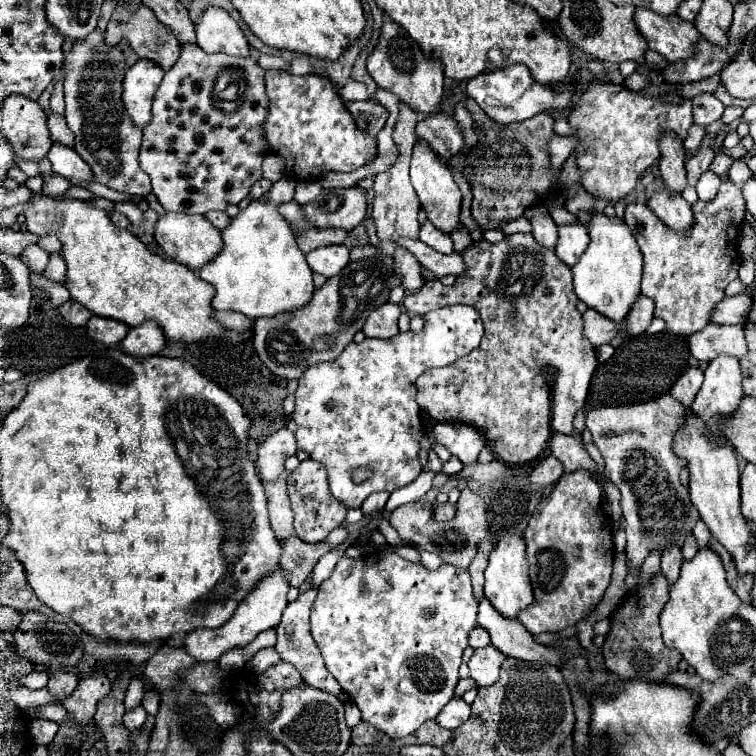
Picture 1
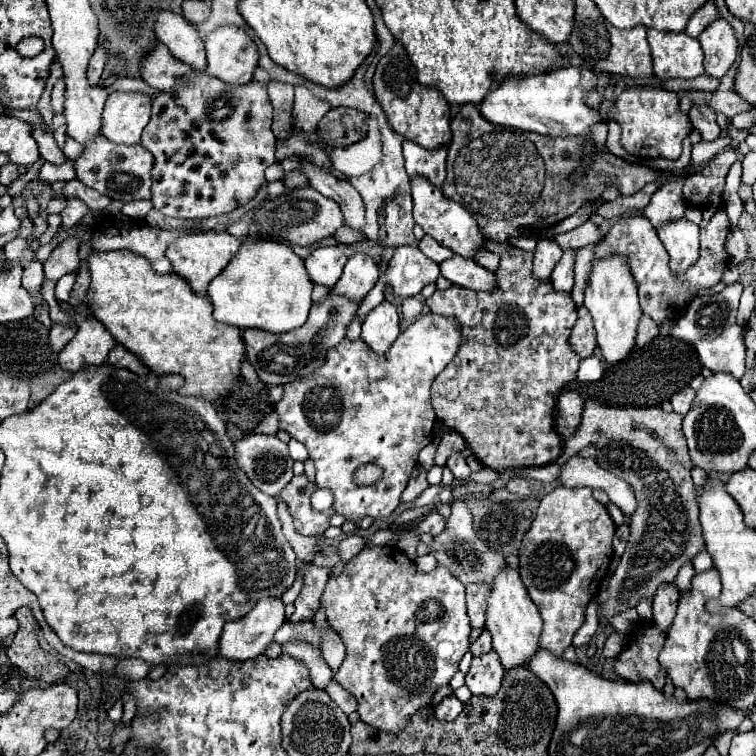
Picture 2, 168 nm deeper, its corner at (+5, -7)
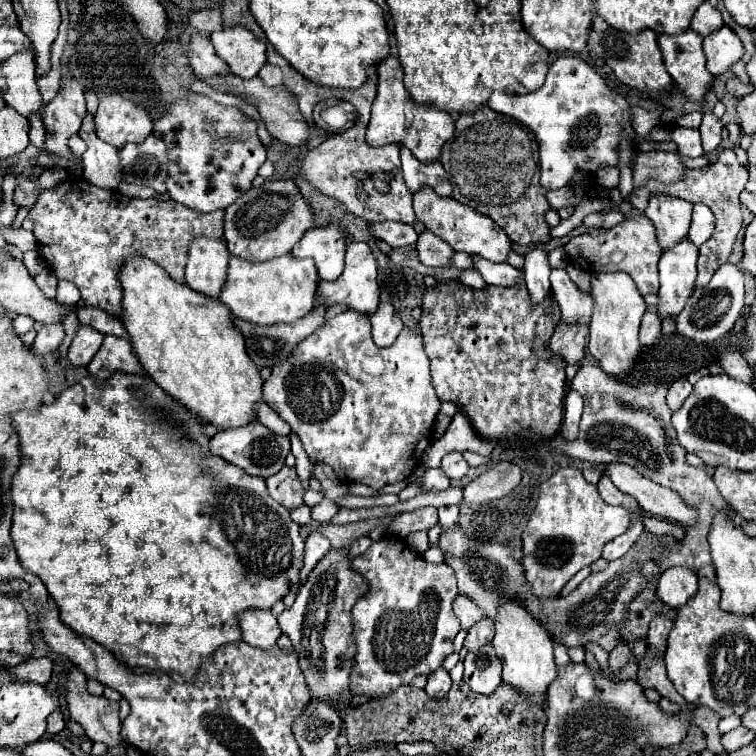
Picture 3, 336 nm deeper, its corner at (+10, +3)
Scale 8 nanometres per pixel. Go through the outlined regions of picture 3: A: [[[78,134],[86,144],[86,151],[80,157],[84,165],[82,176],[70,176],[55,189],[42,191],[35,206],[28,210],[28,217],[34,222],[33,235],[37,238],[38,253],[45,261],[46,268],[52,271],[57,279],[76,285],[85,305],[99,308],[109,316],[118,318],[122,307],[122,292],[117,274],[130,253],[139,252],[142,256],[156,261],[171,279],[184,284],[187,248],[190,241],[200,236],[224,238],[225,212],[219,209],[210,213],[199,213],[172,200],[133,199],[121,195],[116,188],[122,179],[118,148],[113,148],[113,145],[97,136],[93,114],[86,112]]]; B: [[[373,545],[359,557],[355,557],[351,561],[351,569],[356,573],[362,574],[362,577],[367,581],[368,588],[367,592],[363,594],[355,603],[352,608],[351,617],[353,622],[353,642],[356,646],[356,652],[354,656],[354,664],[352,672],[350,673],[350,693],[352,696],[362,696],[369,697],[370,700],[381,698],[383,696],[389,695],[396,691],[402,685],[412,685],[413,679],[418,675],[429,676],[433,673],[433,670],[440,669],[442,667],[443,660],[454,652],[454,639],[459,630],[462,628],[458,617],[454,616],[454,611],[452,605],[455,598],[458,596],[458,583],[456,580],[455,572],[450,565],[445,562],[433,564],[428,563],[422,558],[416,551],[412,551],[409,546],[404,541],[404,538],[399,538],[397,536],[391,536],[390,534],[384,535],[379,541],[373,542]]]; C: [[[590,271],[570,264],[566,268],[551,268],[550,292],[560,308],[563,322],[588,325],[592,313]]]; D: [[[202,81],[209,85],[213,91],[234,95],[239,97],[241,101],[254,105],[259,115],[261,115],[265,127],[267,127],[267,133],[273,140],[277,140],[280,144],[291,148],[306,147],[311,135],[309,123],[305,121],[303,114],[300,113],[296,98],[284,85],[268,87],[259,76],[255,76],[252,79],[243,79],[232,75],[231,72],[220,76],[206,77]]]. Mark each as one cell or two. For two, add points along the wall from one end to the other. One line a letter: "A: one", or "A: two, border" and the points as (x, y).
A: two, border (81, 176), (97, 186), (116, 189)
B: one
C: two, border (566, 268), (565, 270), (570, 280), (580, 290), (589, 294)
D: one

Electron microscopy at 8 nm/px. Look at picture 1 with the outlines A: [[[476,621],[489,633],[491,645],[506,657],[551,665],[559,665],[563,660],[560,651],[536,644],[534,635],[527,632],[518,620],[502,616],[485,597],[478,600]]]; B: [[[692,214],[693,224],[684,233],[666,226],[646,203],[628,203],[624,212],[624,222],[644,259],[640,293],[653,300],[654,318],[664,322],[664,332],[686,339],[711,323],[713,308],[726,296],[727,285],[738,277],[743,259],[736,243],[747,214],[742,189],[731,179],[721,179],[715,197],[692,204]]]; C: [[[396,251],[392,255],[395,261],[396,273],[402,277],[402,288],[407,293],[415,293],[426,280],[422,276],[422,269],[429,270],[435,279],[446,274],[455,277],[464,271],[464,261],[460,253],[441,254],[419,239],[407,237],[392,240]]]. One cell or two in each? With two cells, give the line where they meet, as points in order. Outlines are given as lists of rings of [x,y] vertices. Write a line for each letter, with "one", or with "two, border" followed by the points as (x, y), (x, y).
A: one
B: one
C: two, border (397, 248), (411, 254), (422, 268)

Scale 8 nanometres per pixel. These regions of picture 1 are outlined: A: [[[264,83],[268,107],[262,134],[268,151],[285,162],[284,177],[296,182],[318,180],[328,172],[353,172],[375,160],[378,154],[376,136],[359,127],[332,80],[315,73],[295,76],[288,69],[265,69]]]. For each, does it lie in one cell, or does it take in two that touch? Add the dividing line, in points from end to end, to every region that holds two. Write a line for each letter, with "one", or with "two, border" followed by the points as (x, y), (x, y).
A: one

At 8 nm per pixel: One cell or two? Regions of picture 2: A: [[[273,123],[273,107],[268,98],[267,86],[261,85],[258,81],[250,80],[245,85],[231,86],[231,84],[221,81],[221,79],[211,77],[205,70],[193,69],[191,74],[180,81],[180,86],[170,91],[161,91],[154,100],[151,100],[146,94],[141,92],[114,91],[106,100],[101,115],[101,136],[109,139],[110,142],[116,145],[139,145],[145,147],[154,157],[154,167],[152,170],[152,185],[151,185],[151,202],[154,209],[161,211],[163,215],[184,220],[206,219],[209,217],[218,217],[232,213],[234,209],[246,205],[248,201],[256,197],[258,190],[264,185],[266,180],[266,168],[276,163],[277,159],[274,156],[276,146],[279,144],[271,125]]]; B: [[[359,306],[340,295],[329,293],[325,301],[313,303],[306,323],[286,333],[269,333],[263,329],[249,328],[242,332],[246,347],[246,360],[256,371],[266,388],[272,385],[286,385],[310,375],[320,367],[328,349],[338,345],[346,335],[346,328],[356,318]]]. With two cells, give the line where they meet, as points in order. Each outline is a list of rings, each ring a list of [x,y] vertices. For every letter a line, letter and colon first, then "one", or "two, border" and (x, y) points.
A: two, border (151, 100), (149, 120), (141, 133), (141, 143)
B: one

